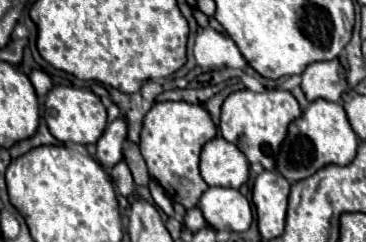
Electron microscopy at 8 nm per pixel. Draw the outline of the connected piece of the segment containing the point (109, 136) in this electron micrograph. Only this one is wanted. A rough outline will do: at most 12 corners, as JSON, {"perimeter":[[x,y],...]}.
{"perimeter":[[113,120],[97,140],[97,158],[113,168],[123,160],[127,124]]}

